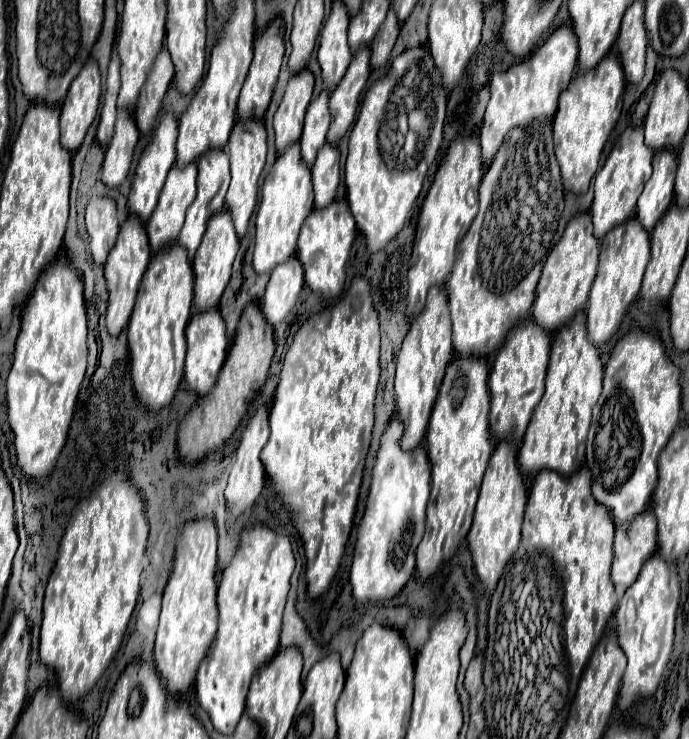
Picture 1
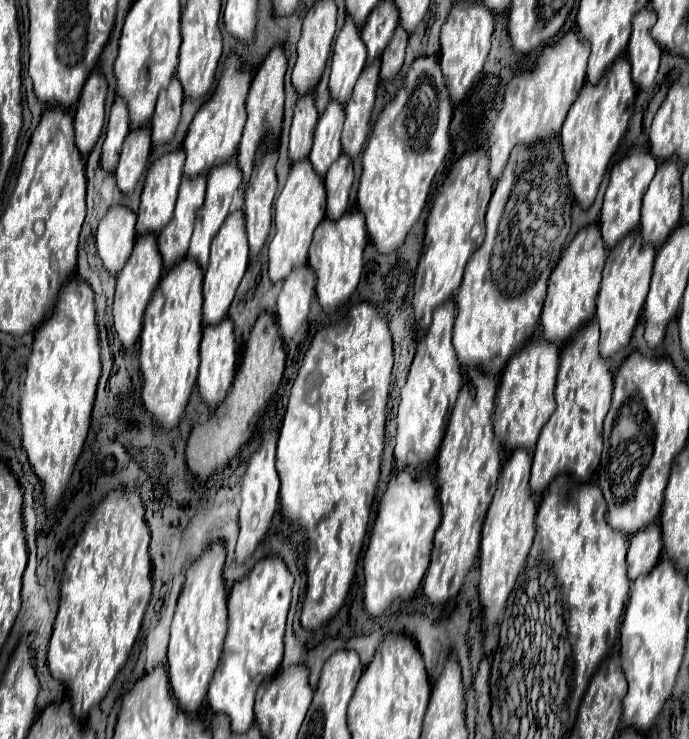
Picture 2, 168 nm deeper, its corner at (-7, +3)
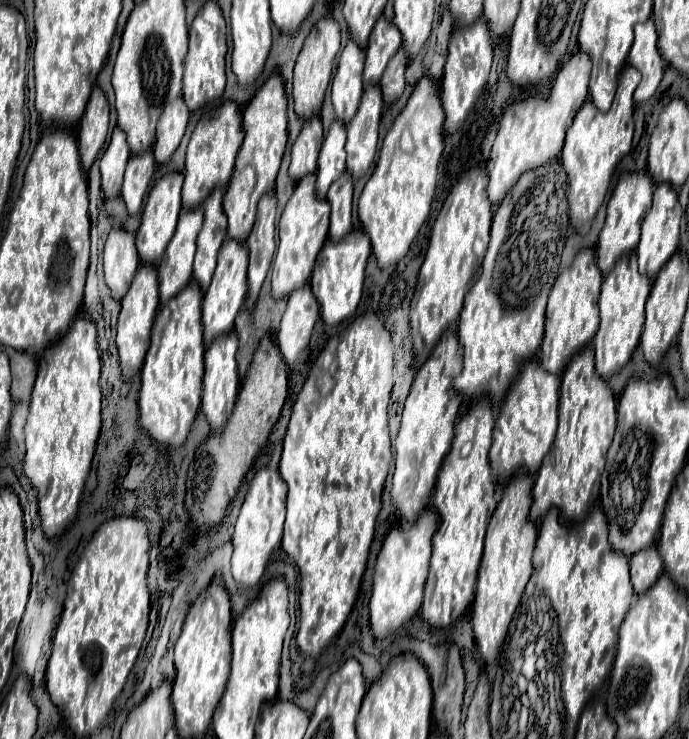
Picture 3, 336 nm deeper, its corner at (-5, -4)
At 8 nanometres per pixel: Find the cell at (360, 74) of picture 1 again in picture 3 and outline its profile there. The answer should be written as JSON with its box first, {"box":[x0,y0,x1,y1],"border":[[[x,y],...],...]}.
{"box":[348,85,382,179],"border":[[[370,85],[364,89],[360,109],[348,129],[348,173],[352,179],[360,179],[366,175],[374,163],[378,149],[378,125],[382,117],[382,91],[378,85]]]}

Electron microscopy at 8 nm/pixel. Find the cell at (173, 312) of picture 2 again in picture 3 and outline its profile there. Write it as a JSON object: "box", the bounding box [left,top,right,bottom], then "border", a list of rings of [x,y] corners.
{"box":[140,281,204,449],"border":[[[192,281],[178,297],[170,299],[156,315],[152,329],[152,343],[142,367],[140,387],[140,425],[156,441],[174,449],[182,447],[190,425],[196,419],[202,399],[202,375],[204,375],[204,341],[202,321],[196,311],[202,305],[202,291]]]}

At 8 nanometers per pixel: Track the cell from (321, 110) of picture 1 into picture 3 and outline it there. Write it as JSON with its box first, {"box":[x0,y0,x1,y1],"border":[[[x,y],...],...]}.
{"box":[316,121,346,199],"border":[[[334,121],[328,135],[324,137],[320,159],[318,159],[318,181],[316,193],[320,199],[326,199],[326,193],[334,179],[338,179],[346,171],[346,125],[342,121]]]}

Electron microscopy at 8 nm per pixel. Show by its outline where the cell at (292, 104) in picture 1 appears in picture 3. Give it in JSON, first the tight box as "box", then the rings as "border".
{"box":[290,117,324,181],"border":[[[312,117],[308,123],[304,123],[296,143],[292,145],[290,177],[294,181],[300,181],[302,177],[316,173],[322,139],[324,139],[322,121],[320,121],[320,117]]]}

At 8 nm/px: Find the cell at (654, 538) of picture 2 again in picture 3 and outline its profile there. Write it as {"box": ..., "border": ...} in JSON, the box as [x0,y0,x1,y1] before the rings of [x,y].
{"box":[630,545,662,595],"border":[[[656,545],[638,551],[634,557],[630,557],[630,575],[636,595],[646,593],[650,585],[660,577],[662,573],[662,557],[656,549]]]}

